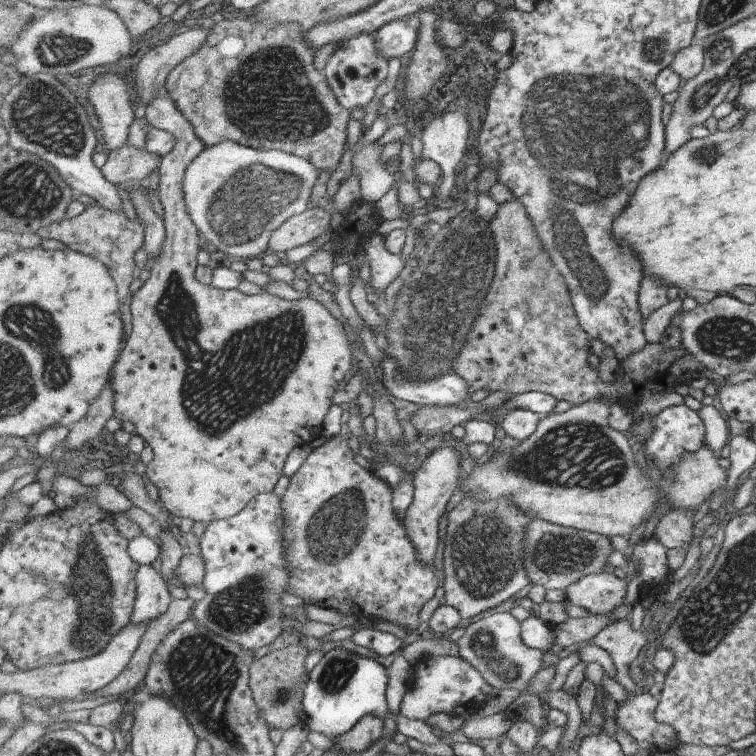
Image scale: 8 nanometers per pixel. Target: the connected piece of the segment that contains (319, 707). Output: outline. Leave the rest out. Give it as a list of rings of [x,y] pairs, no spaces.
[[[336,648],[328,652],[310,674],[312,678],[303,703],[311,730],[337,738],[346,735],[370,715],[388,718],[390,674],[380,662]]]

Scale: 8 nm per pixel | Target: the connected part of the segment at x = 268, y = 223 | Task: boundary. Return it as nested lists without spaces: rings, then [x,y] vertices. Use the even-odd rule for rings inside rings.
[[[224,141],[223,143],[212,145],[211,147],[206,146],[206,150],[191,164],[185,178],[185,196],[189,211],[198,228],[200,228],[203,235],[207,237],[210,244],[216,244],[216,246],[220,248],[220,253],[224,258],[230,261],[256,260],[256,256],[264,256],[264,252],[268,252],[268,248],[271,248],[272,235],[276,230],[279,230],[279,228],[294,215],[299,215],[308,210],[310,198],[312,198],[314,188],[316,188],[316,184],[318,184],[318,180],[320,180],[321,172],[322,170],[318,169],[310,161],[306,161],[304,157],[299,157],[298,155],[287,153],[286,151],[279,151],[278,149],[266,151],[264,149],[257,149],[256,147],[237,143],[236,141]]]

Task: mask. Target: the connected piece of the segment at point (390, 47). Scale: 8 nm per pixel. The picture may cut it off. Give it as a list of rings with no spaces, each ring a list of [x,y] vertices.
[[[418,17],[396,21],[379,30],[376,37],[377,50],[386,58],[404,58],[408,52],[417,48],[418,39]]]

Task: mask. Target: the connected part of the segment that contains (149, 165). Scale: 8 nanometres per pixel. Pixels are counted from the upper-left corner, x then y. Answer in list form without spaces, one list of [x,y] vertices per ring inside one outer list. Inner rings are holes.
[[[126,145],[108,154],[107,163],[101,168],[103,175],[116,186],[147,182],[156,168],[160,170],[164,157],[148,150]]]

